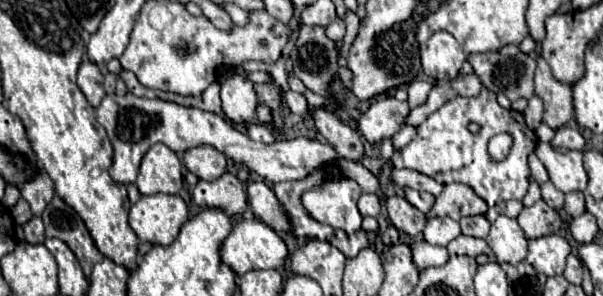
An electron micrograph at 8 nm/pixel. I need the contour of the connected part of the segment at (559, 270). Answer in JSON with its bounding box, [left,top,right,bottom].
[526,235,572,277]

